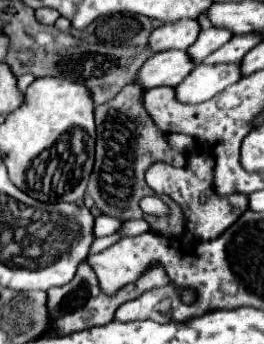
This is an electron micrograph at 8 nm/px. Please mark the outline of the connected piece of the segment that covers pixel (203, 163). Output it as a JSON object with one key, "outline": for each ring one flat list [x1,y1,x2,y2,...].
{"outline":[[210,153,190,155,188,167,184,169,172,167,168,163,154,163,146,171,146,183,158,195,168,195,180,205,184,213,184,227,200,241,210,241,220,237,248,209,248,197,242,193,232,193,226,197,218,195,214,191,212,175,214,175,214,159]]}

